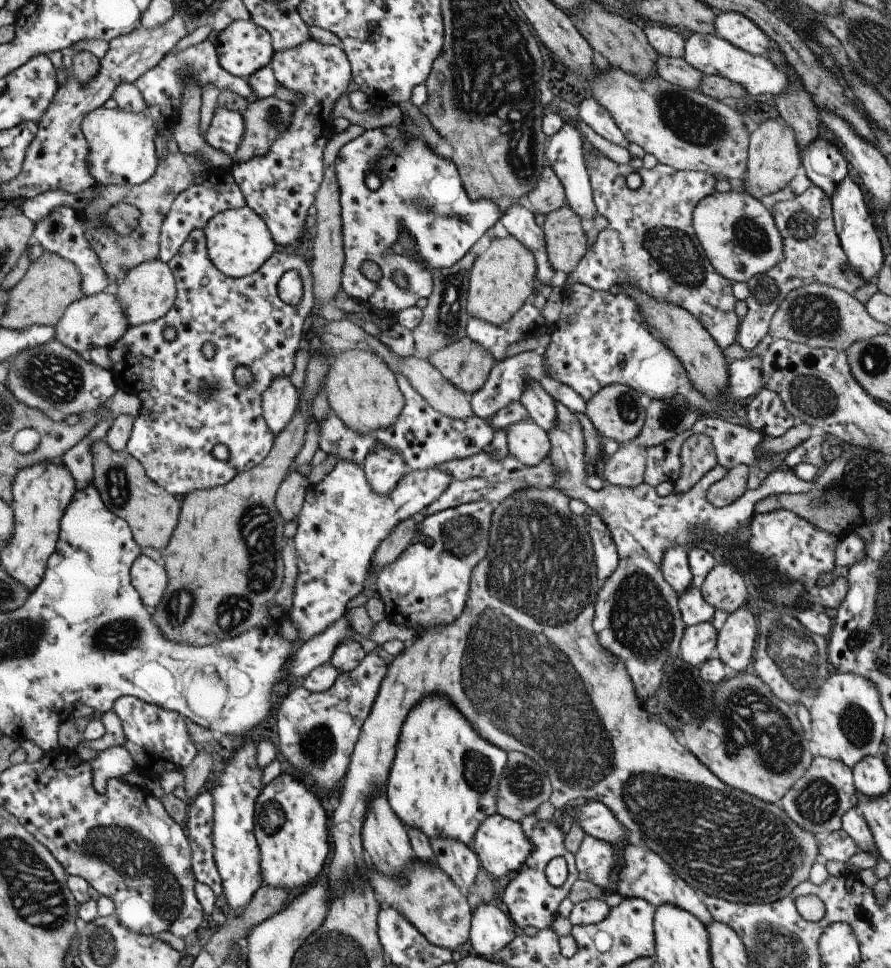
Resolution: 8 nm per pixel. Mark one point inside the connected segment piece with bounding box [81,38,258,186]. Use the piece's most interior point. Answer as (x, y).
(122, 152)

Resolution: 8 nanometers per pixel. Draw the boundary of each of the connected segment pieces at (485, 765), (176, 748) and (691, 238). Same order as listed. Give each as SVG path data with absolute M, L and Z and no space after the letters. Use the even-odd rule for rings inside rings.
M434 692L432 696L430 696L430 694L426 694L426 696L424 696L414 707L410 709L410 712L402 725L394 760L391 764L388 780L385 784L387 799L392 807L392 810L398 815L398 818L405 824L405 826L419 828L422 832L425 832L426 836L429 836L430 839L434 839L436 837L456 839L472 848L475 832L479 829L483 820L497 812L497 794L499 791L502 791L499 788L499 778L502 774L502 770L504 770L504 767L506 766L506 763L507 752L498 748L495 744L490 744L490 742L482 740L482 738L480 738L474 730L470 730L470 722L464 718L464 715L458 710L458 707L455 707L455 704L451 703L451 700L446 700L444 695L438 696L436 692Z
M124 695L115 700L112 710L120 717L127 740L124 747L136 761L137 772L142 772L143 775L155 774L158 776L163 772L182 770L194 760L200 746L196 745L190 738L186 720L178 711L166 710L161 706L144 702L132 695Z
M584 138L583 153L597 212L602 214L609 224L606 229L599 232L596 244L586 251L574 272L567 274L565 290L574 283L585 284L599 291L613 291L621 285L635 285L648 296L675 304L676 307L682 307L695 314L700 324L722 350L734 344L741 321L734 311L734 304L737 301L733 295L734 282L716 272L692 226L694 207L702 198L715 191L717 178L707 172L681 171L660 163L652 169L645 167L635 169L628 163L616 164L612 159L600 154ZM631 172L638 172L642 178L642 185L636 190L631 190L626 185L626 178Z

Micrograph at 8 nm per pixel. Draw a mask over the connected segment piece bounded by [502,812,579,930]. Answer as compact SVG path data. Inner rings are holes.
M534 812L524 815L519 823L533 847L520 870L511 875L508 885L504 888L502 902L506 904L508 914L510 914L510 918L516 926L522 929L528 928L528 926L534 926L538 930L548 929L558 914L560 902L569 895L572 885L579 878L579 872L575 865L575 855L568 852L565 847L566 835L554 822L540 820L536 816L536 812ZM554 857L565 858L569 870L568 878L561 887L552 886L545 875L545 868L549 863L549 859Z

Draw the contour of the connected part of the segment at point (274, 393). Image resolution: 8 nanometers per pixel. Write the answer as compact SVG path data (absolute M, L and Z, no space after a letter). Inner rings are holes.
M279 376L262 393L263 417L268 428L277 436L292 420L298 406L298 392L290 377Z

